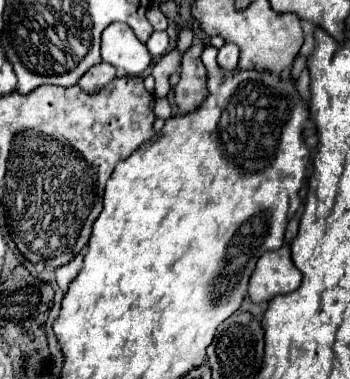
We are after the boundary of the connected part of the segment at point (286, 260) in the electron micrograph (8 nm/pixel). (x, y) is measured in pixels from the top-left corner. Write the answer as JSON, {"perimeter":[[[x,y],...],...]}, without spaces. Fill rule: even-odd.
{"perimeter":[[[284,244],[280,250],[264,252],[250,278],[248,296],[254,304],[270,302],[274,296],[288,294],[300,286],[302,274],[292,262],[290,246]]]}

